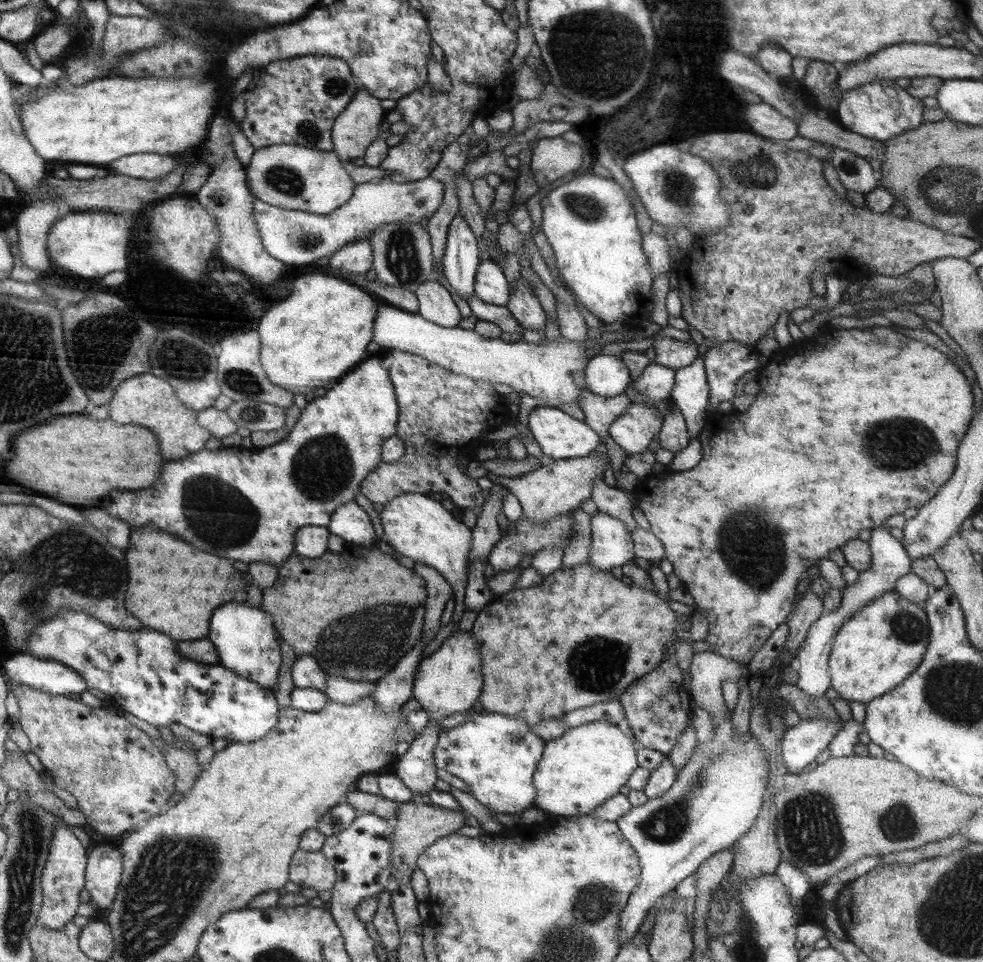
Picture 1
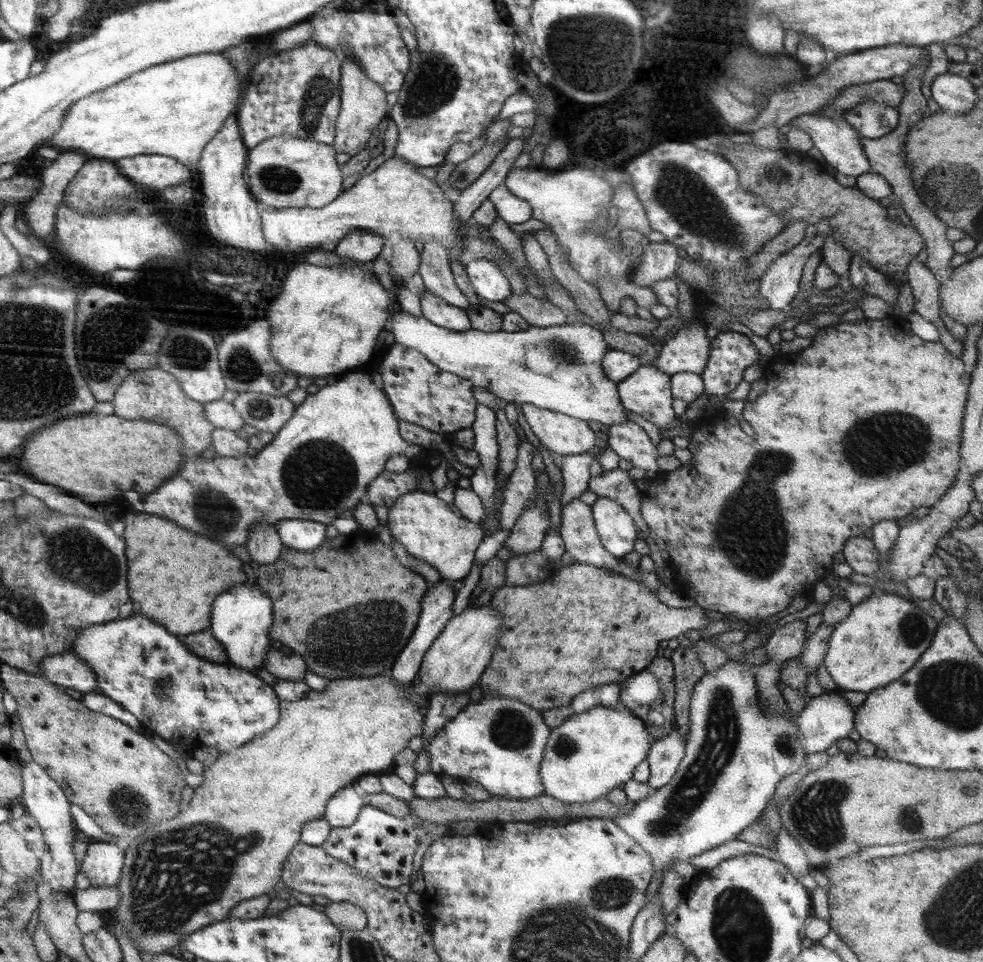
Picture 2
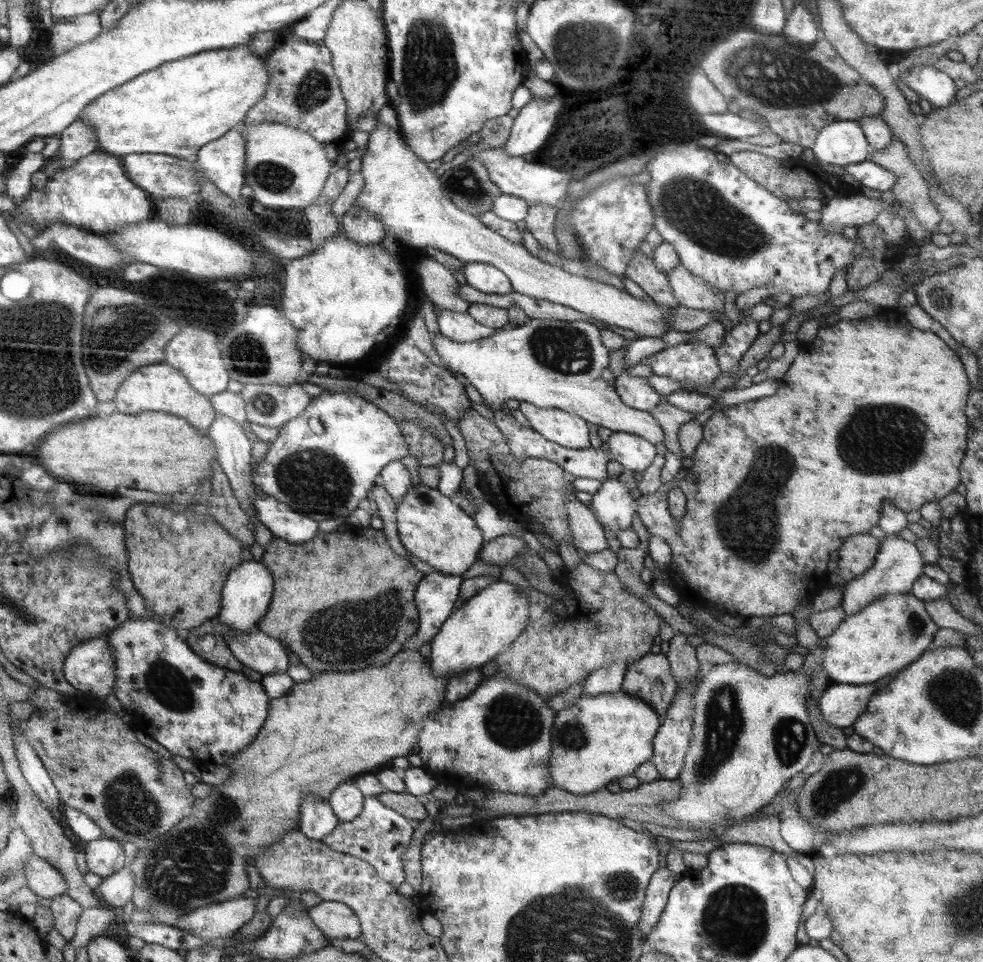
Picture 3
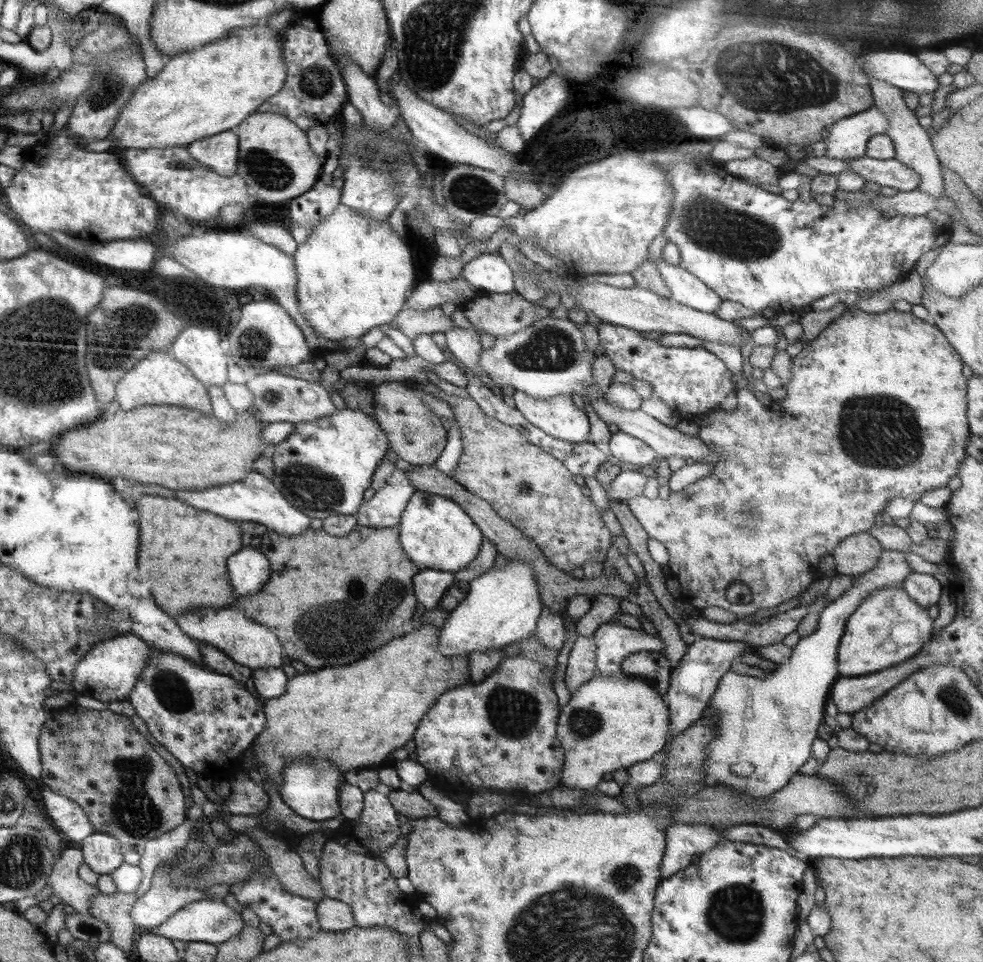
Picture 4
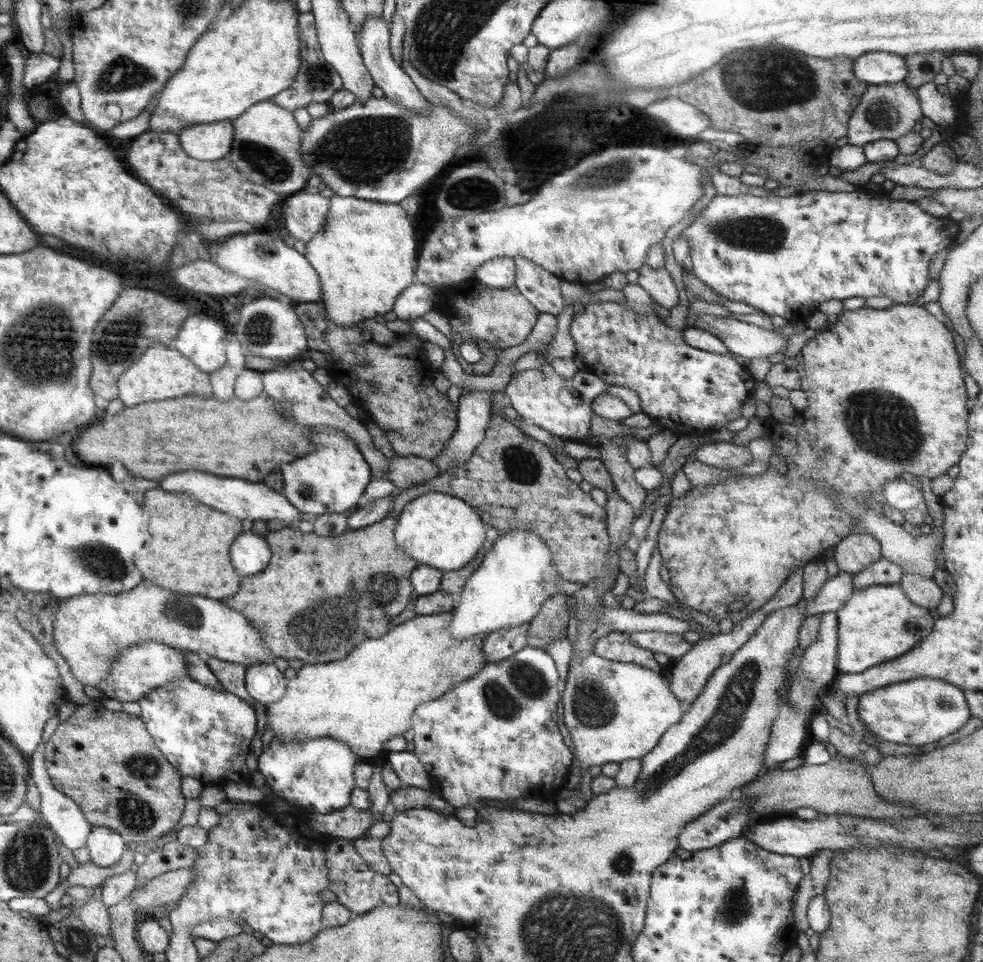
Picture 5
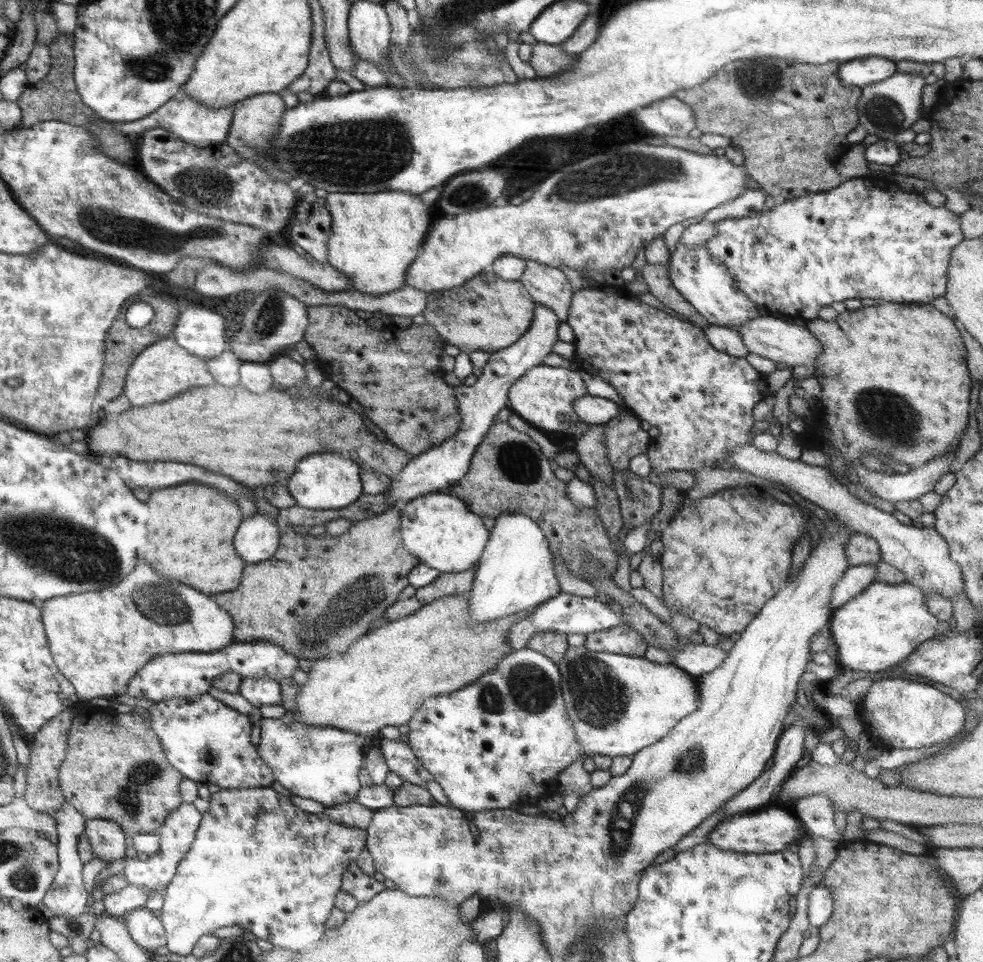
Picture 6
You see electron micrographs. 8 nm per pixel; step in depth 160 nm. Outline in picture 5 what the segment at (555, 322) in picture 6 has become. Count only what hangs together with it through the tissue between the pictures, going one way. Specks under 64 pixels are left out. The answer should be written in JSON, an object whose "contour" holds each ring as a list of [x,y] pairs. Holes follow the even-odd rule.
{"contour":[[[472,391],[459,398],[456,430],[446,444],[446,450],[433,460],[440,475],[447,472],[449,468],[468,461],[476,446],[484,440],[485,428],[493,414],[492,394],[494,391]]]}

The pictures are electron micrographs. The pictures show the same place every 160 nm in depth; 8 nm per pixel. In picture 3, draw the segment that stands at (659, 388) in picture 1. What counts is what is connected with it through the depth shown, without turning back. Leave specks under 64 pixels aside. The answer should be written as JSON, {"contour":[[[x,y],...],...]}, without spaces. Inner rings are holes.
{"contour":[[[622,374],[615,378],[615,391],[630,408],[649,412],[660,402],[660,395],[648,385],[646,377]]]}

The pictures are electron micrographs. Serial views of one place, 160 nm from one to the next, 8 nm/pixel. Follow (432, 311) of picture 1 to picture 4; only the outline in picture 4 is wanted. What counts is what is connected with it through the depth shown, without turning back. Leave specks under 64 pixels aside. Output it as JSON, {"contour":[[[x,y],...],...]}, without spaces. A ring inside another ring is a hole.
{"contour":[[[456,326],[444,333],[450,353],[466,364],[467,368],[470,368],[476,375],[482,374],[482,369],[479,369],[478,366],[480,353],[483,350],[480,334],[484,334],[484,332],[478,328],[472,331]]]}

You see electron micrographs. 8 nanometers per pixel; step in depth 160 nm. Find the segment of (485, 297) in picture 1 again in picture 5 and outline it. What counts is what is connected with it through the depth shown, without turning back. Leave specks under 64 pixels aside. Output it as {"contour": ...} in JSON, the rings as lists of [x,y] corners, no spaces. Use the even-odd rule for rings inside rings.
{"contour":[[[498,257],[479,266],[473,279],[482,284],[482,286],[486,285],[490,288],[507,289],[514,287],[515,270],[514,259]]]}

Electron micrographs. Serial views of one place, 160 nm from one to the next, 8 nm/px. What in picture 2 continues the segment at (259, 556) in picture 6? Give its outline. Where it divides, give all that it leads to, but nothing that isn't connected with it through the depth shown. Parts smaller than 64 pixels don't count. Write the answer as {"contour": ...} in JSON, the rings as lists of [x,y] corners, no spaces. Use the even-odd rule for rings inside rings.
{"contour":[[[242,583],[233,587],[226,594],[222,594],[218,602],[214,602],[214,618],[210,620],[208,629],[225,647],[229,655],[229,664],[255,674],[263,668],[264,652],[270,648],[268,628],[273,626],[273,601],[261,590],[258,583]]]}

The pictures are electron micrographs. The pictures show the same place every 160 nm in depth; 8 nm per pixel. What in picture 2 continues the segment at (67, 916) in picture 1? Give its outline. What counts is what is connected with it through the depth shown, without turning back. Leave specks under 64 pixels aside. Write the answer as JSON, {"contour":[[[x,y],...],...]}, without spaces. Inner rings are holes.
{"contour":[[[36,761],[26,762],[23,772],[25,779],[25,796],[22,804],[39,825],[44,834],[45,854],[41,858],[40,874],[43,882],[49,884],[54,892],[76,892],[76,874],[81,870],[81,864],[76,861],[72,843],[76,840],[76,826],[74,825],[70,806],[72,802],[65,794],[64,788]]]}

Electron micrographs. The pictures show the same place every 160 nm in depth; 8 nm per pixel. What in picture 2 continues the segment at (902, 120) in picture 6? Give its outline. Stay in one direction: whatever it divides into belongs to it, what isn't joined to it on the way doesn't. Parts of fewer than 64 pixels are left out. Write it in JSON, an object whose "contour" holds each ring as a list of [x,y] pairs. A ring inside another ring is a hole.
{"contour":[[[806,114],[794,118],[789,125],[800,127],[807,132],[813,138],[814,148],[818,148],[824,156],[823,163],[830,164],[838,172],[856,178],[865,172],[870,172],[871,164],[862,148],[860,133],[842,117],[820,117],[817,114]]]}

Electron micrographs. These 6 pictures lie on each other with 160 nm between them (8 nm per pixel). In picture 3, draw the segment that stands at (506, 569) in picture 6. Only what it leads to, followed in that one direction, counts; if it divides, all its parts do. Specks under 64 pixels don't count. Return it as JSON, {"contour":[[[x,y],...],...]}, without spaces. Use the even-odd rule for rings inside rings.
{"contour":[[[498,580],[464,601],[462,607],[442,623],[431,640],[428,654],[437,677],[453,677],[462,671],[482,668],[511,642],[514,642],[529,622],[529,600],[526,593],[508,582]]]}

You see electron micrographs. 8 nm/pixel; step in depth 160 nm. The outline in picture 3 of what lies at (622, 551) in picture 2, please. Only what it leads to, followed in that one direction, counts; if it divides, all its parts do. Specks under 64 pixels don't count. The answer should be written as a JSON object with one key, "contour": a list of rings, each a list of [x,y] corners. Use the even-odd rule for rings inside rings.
{"contour":[[[608,477],[598,492],[593,494],[591,505],[598,513],[596,518],[599,522],[617,534],[619,530],[631,528],[637,500],[632,497],[630,488],[624,482]]]}

